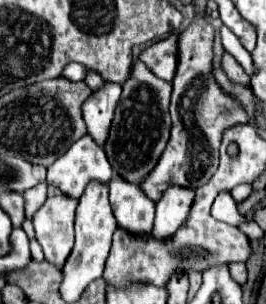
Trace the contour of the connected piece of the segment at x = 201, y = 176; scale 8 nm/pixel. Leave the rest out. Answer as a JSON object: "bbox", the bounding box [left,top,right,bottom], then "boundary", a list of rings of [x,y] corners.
{"bbox":[143,16,247,202],"boundary":[[[197,16],[195,22],[179,34],[179,58],[177,58],[177,72],[171,80],[173,94],[171,94],[171,138],[153,168],[153,172],[143,180],[143,190],[155,202],[159,200],[163,188],[167,184],[183,184],[191,188],[199,188],[207,184],[219,164],[219,140],[223,128],[233,124],[245,124],[247,116],[243,108],[231,100],[221,88],[215,84],[211,76],[211,44],[213,44],[213,28]]]}

